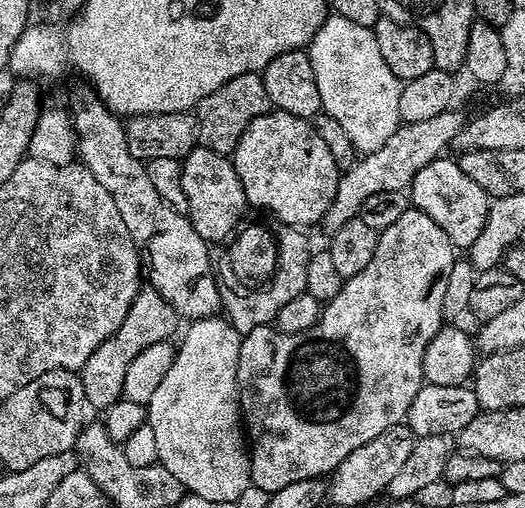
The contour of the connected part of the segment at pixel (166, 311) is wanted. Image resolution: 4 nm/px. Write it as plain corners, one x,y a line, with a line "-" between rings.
143,289
139,291
138,296
132,301
120,329
88,357
81,369
82,384
84,385
84,397
91,408
100,407
107,409
113,403
122,399
122,390
124,389
124,373
128,373
128,365
132,365
132,357
148,345
167,342
171,338
170,334
177,329
180,324
179,315
168,305
168,301
153,289

